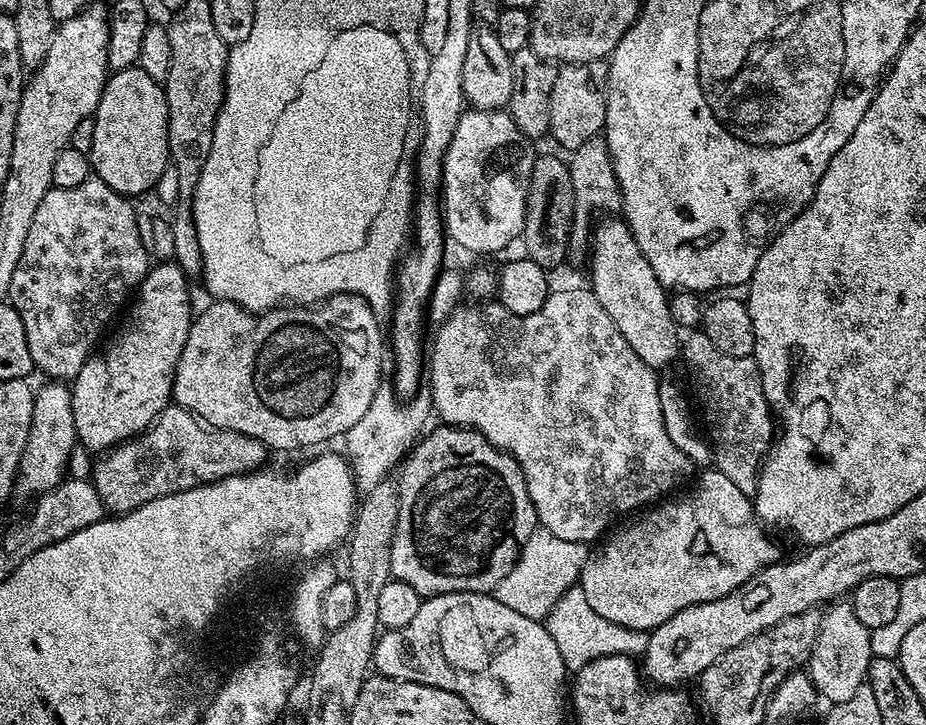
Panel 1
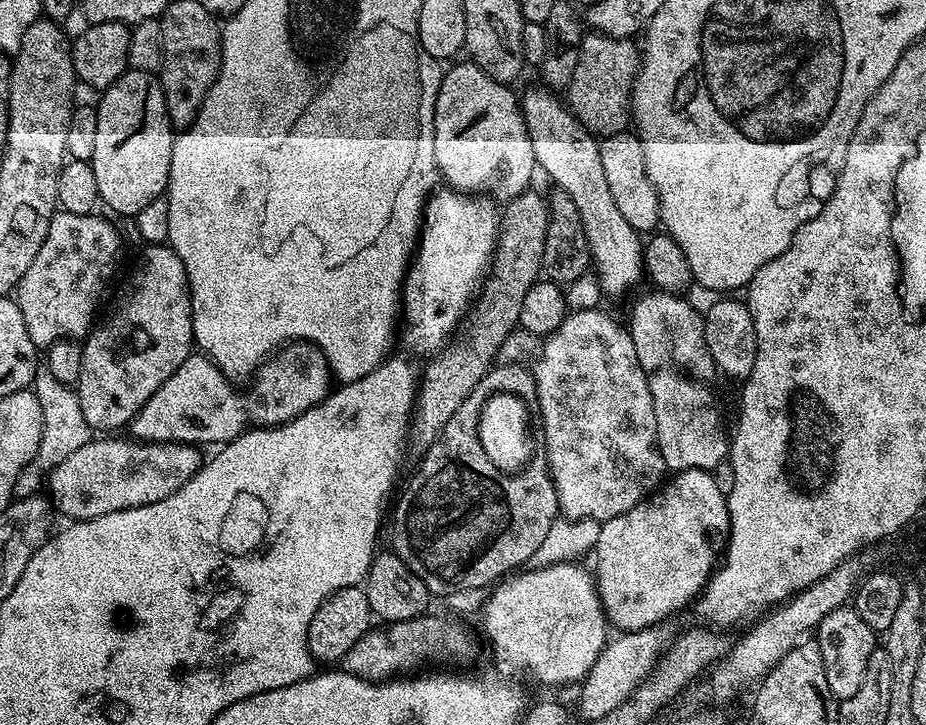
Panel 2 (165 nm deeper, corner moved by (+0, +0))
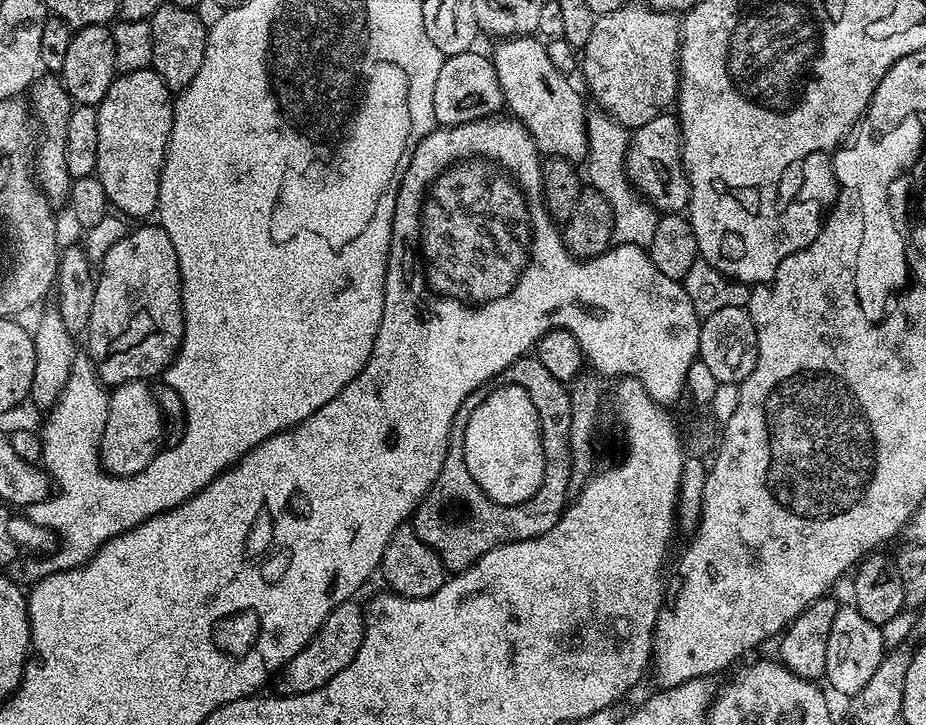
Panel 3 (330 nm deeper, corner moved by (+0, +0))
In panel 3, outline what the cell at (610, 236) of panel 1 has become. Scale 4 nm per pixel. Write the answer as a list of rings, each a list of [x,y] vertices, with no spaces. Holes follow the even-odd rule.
[[[535,35],[513,36],[499,41],[490,59],[502,86],[507,111],[519,120],[545,157],[561,156],[580,162],[587,154],[587,115],[585,97],[565,73],[554,70],[543,39]]]

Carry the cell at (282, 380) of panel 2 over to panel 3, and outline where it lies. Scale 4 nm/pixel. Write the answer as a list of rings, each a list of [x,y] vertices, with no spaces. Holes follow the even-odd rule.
[[[131,380],[111,389],[109,418],[102,431],[99,449],[100,467],[110,476],[138,474],[162,447],[164,420],[160,417],[160,404],[146,385],[144,380]]]

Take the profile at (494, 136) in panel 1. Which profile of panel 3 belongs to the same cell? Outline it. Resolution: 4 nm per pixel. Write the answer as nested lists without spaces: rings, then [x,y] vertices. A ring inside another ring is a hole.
[[[479,50],[463,52],[447,57],[438,70],[438,82],[434,82],[434,114],[437,125],[471,124],[474,120],[483,120],[497,115],[499,108],[505,107],[502,86],[498,82],[498,74],[494,70],[491,59],[483,56]]]

